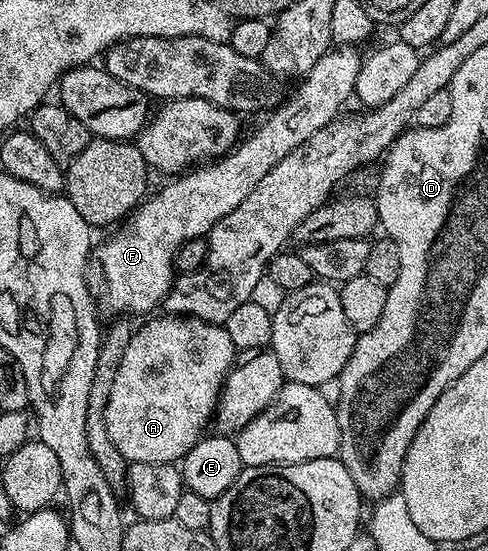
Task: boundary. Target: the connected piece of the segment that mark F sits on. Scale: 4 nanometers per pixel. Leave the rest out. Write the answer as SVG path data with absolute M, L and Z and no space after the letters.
M341 46L328 50L325 56L321 56L321 60L317 60L317 64L313 64L313 68L308 74L302 75L301 81L298 83L300 86L296 88L295 95L293 95L292 98L290 95L286 101L276 106L274 110L270 111L270 113L266 115L267 119L265 119L264 122L260 124L259 131L257 131L256 134L249 135L247 139L244 137L242 141L236 145L235 149L230 151L230 153L228 153L226 156L218 160L210 161L208 164L200 165L198 168L188 169L186 172L172 177L170 181L168 181L171 182L168 184L168 186L161 187L155 195L152 193L150 197L140 202L139 205L131 211L129 215L129 222L132 222L132 224L135 225L132 230L116 229L114 232L111 232L116 232L116 234L109 235L108 238L100 244L100 246L98 243L98 245L94 247L93 270L96 270L96 272L99 273L99 290L97 286L93 297L97 303L98 309L102 311L104 315L107 313L111 314L109 316L132 316L131 314L143 314L142 316L147 316L150 315L152 311L154 311L151 310L154 308L154 306L158 307L160 303L162 303L163 299L166 298L167 293L171 291L172 282L174 282L177 277L177 271L175 269L175 257L177 256L179 249L183 247L183 243L193 240L194 238L201 238L210 234L212 228L214 228L214 225L217 224L217 222L221 220L222 217L229 216L229 214L233 212L233 210L237 208L237 206L241 204L243 200L245 200L246 196L249 195L249 192L251 192L253 188L256 188L257 184L260 183L262 179L264 179L265 174L269 172L271 168L277 165L279 161L285 159L285 156L293 152L295 148L308 142L308 140L310 140L310 138L313 136L313 132L317 132L321 128L325 128L330 124L330 122L333 122L336 118L340 117L342 110L339 109L341 109L347 101L352 101L353 95L355 93L355 85L357 84L357 76L359 75L359 67L361 65L361 54L358 54L359 52L360 51L353 46Z

